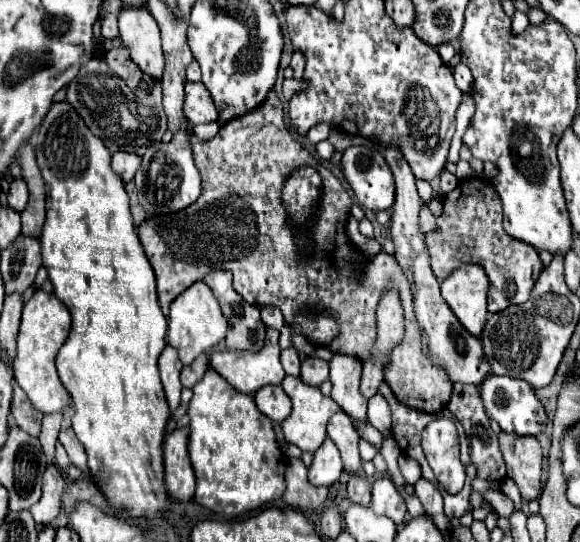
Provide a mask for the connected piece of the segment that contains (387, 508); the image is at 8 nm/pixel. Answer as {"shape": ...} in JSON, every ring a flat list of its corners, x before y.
{"shape":[[383,475,383,477,373,481,373,503,371,503,371,509,377,515,393,519,397,525,405,523,405,519,407,519,405,499,399,493,399,489,395,487,395,483,391,481,391,477]]}

